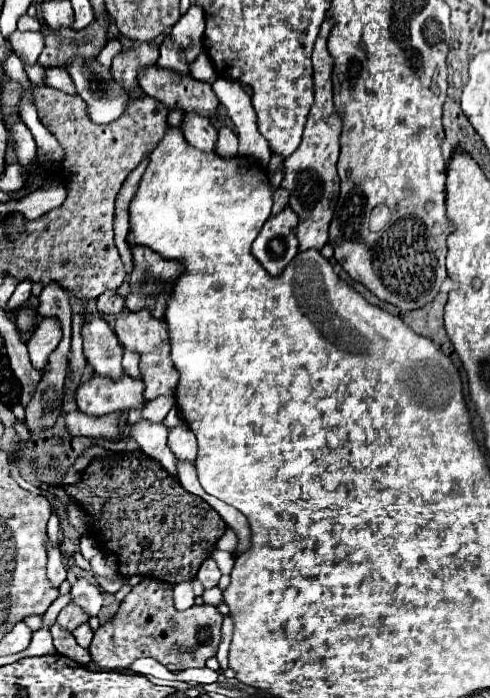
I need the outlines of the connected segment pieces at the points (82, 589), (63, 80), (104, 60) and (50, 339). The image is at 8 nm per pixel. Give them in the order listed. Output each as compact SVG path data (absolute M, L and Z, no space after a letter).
M77 578L77 582L71 586L71 594L73 594L73 602L77 606L81 606L89 616L99 614L99 608L103 604L103 596L97 586L87 582L85 578Z
M45 68L45 84L67 94L75 94L75 84L71 82L71 76L63 68Z
M111 40L103 50L101 50L101 54L97 56L97 60L103 64L103 66L111 66L111 62L113 62L113 58L115 58L115 54L121 50L121 42L119 40Z
M43 318L43 320L39 322L35 334L33 334L31 340L27 342L31 364L33 364L37 370L43 370L43 368L45 368L47 358L49 358L49 354L57 348L59 340L61 340L61 328L59 328L57 320Z

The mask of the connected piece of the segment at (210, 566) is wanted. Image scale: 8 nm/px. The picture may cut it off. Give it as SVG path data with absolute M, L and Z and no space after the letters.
M213 558L203 562L203 566L201 566L199 572L197 572L197 578L199 578L199 582L201 582L203 588L213 588L213 586L219 584L221 572L219 572L219 568L217 568L217 564L215 564Z

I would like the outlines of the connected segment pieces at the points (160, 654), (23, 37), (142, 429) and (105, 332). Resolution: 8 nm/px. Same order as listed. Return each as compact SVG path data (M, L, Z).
M145 578L137 586L133 586L133 590L121 602L117 614L95 630L89 650L93 650L91 658L97 668L121 672L121 670L127 670L133 660L151 656L151 658L159 660L163 666L167 666L171 672L179 672L185 668L201 668L201 666L205 666L205 662L211 656L217 654L217 646L221 642L221 622L223 622L223 616L219 614L219 610L215 606L201 604L201 606L193 606L189 610L179 612L179 610L175 610L173 598L169 596L169 592L171 590L163 588L161 584L155 584L153 578Z
M15 30L9 36L9 42L17 54L29 54L31 52L31 64L37 62L41 50L43 50L43 36L39 32L19 32Z
M141 420L137 424L129 424L131 438L137 440L139 448L153 460L157 460L173 478L177 478L177 458L167 446L167 426L163 422L155 424L149 420Z
M85 314L81 336L83 336L83 354L99 376L111 378L123 376L123 368L119 364L119 358L123 356L123 346L117 340L111 326L101 316Z

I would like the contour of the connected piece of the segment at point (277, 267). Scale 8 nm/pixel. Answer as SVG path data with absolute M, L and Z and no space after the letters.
M287 206L281 214L271 216L265 222L263 230L253 242L253 256L271 276L281 274L297 254L297 220L297 214Z

